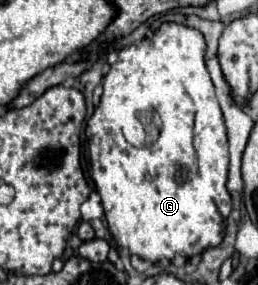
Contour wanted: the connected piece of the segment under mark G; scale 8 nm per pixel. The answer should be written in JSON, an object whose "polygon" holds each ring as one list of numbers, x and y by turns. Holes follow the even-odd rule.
{"polygon":[[163,22,151,36,143,38,139,44,119,50,117,62,111,66,109,74,103,78,103,96,95,114,89,118,85,136,89,144,91,156,91,178,95,182,95,190,101,196,101,204,105,210,105,218,109,224,109,232,115,238,117,246,127,248,131,254,149,260,173,260,175,256,193,258,195,254,205,252,211,246,219,246,225,236,225,220,231,212,231,194,227,192,227,168,229,168,229,150,227,150,227,164,225,156,221,164,207,162,205,168,199,170,199,160,195,158,197,152,191,154,189,136,193,134,187,120,177,120,177,108,189,108,193,112,193,126,195,126,195,110,191,108,191,98,207,98,215,96,215,88,211,76,205,66,205,38,199,30,177,24,177,22],[143,106,153,106,159,114,163,126,159,140,149,148,133,148,127,144,121,132,121,122,133,118,133,112,141,110]]}

